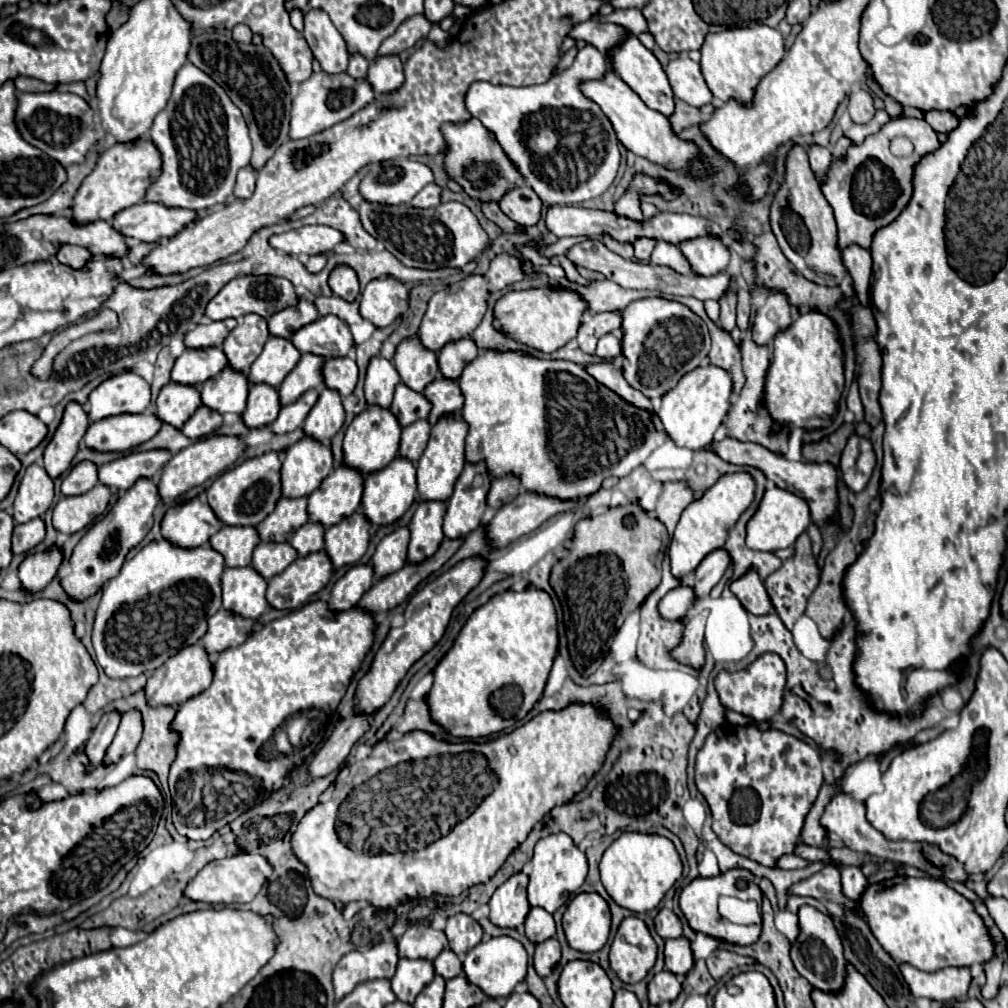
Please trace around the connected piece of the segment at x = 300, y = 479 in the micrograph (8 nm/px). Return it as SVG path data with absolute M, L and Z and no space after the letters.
M302 438L284 452L282 458L282 496L302 498L310 496L332 470L330 446L314 438Z

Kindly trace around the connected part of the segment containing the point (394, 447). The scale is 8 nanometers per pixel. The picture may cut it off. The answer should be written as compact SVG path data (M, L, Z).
M368 406L360 412L344 434L344 464L360 474L372 474L386 468L396 456L400 446L400 426L396 418L392 418L390 410L376 410L376 406Z

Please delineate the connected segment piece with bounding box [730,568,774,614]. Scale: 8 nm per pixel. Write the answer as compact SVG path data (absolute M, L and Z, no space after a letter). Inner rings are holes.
M752 568L738 580L732 580L730 590L742 602L742 606L752 614L770 614L774 610L768 592L764 590L764 582Z

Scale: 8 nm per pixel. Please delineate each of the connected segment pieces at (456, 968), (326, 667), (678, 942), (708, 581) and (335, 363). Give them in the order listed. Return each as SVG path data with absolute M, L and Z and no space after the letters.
M450 948L442 950L442 952L436 956L434 968L436 968L436 974L440 974L440 976L446 978L446 980L462 974L462 962L460 962L460 958L458 958Z
M308 602L254 630L244 644L218 654L212 664L214 680L210 688L180 704L170 724L180 736L176 758L168 774L168 786L174 806L172 820L182 836L200 840L200 828L180 826L180 812L176 812L176 782L180 774L204 766L226 768L258 778L262 792L284 786L286 762L282 756L262 756L260 750L264 742L296 712L316 708L332 714L336 710L354 672L360 668L374 642L374 626L374 616L360 608L332 614L326 602Z
M684 936L674 938L674 940L666 940L664 958L666 958L666 968L672 974L686 974L694 966L690 942Z
M722 548L714 550L712 554L708 554L708 558L704 558L704 562L700 562L700 566L696 568L696 582L692 586L696 602L704 600L710 594L710 590L718 584L728 566L730 558Z
M328 358L322 362L324 388L336 390L340 396L352 394L358 382L358 366L350 358Z

